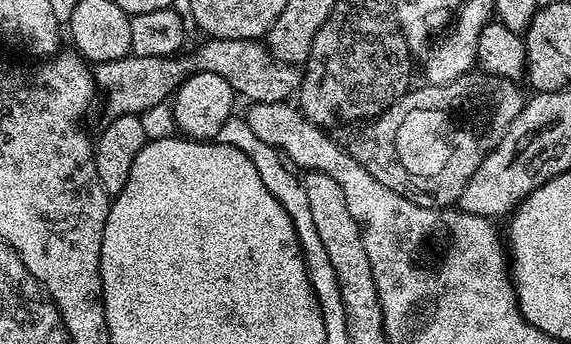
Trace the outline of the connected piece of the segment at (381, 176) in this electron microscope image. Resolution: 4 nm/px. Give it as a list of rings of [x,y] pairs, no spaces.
[[[478,69],[464,77],[456,77],[456,81],[448,85],[421,86],[407,91],[383,115],[358,129],[363,131],[351,137],[348,150],[355,161],[364,165],[380,185],[392,189],[392,193],[400,193],[400,197],[421,207],[450,209],[461,200],[480,161],[484,161],[490,150],[506,136],[506,130],[514,124],[516,117],[520,117],[524,94],[515,80],[488,75]]]

